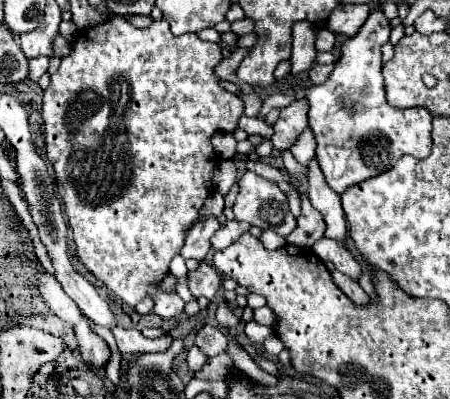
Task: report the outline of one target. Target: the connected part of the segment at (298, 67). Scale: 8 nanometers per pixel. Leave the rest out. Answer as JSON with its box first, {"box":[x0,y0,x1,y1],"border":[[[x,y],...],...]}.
{"box":[292,21,316,75],"border":[[[296,21],[292,27],[292,75],[308,71],[316,59],[316,49],[314,49],[314,37],[316,37],[316,27],[308,21]]]}

